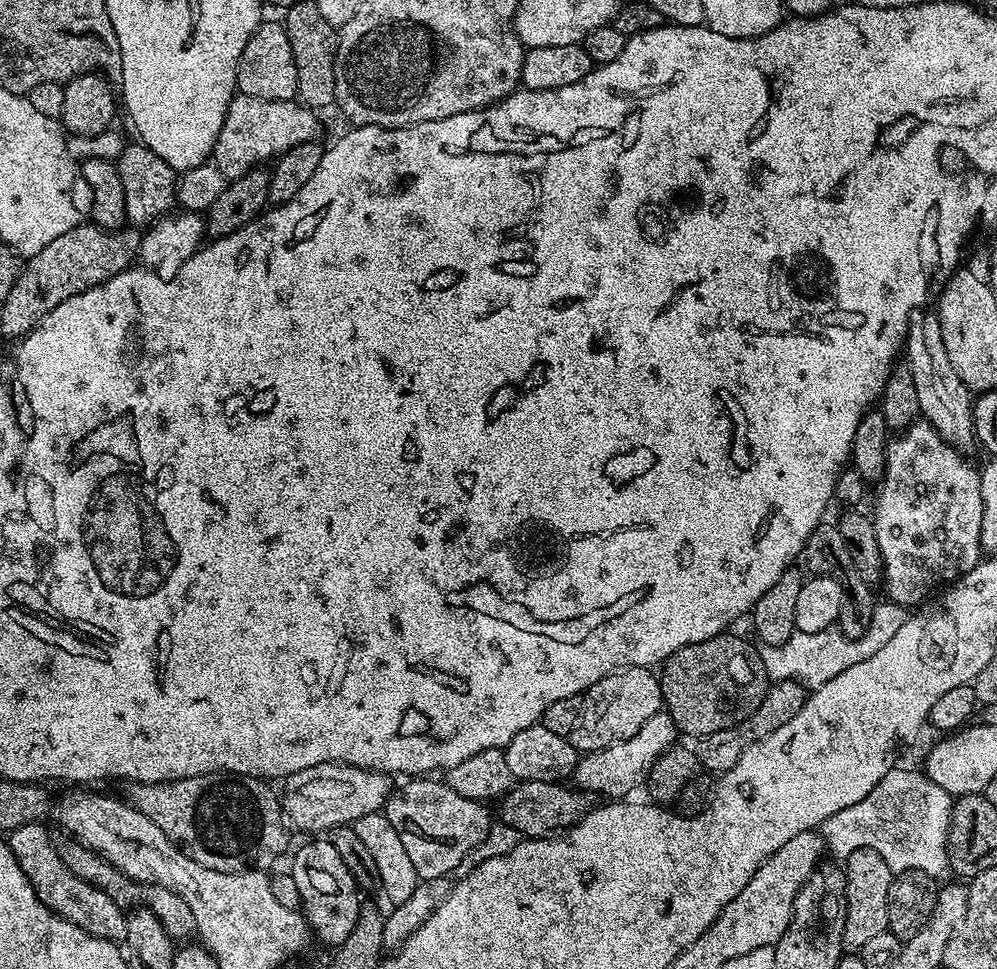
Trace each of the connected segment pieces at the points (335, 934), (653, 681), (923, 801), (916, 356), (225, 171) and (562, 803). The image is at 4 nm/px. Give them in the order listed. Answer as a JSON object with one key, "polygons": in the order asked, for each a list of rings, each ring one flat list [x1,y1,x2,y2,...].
{"polygons":[[[316,838,313,844,304,844,296,852,296,861,290,865,294,886,298,886,300,908,311,935,322,943,335,946,348,937,358,922,362,907,361,889,342,856,326,838]],[[651,667,622,668,603,676,594,686,590,686,584,696,582,722,572,731,570,737,577,753,583,754,614,746,626,738,634,738,642,726,656,712,661,711,660,682,657,673]],[[897,766,887,772,885,778,874,786,870,794,866,794,861,801,832,814,820,825,818,831,829,853,840,857,840,860,846,860,858,849,872,849,878,851,894,874,920,871,938,876,948,865,949,818,953,803,954,798,949,792,943,790,937,783,930,782,923,771]],[[913,311,908,322,908,338,906,341,906,365,913,376,915,393,918,394,919,415,940,437,959,449,974,442,972,427,973,393,958,378,958,370,950,363,950,354,946,354,946,346,942,342,942,326,939,315,935,311]],[[233,95,222,122,222,130,218,130,211,159,216,169,224,175,225,181,242,178,242,174,251,168,275,161,294,146,313,143,320,132,320,120,316,116,319,115,313,109,304,107,296,100,267,100]],[[521,780,513,783,512,788,498,801,499,823,513,827,524,838,543,838,553,834,563,833,577,824,580,819,592,811,594,800,589,793,581,792,564,782,534,782]]]}

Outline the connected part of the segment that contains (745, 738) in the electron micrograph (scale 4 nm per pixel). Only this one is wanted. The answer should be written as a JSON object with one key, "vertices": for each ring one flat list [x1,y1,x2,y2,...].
{"vertices":[[799,680,775,681,762,698,758,710,754,710,754,714,750,714,743,722,734,725,733,728,718,730,714,734,703,737,697,743,700,745,695,745,694,751,697,760,700,762,701,769,705,773,707,771,716,772,715,774,729,772,734,766,734,762,738,762,740,755,751,744,756,744,762,738,774,734,774,730,778,730,780,724,790,722,790,718,794,718,794,714,798,714,798,710,802,710,805,699,806,689]]}

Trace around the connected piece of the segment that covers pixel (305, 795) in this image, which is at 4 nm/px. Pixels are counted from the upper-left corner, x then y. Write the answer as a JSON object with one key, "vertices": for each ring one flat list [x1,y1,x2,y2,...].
{"vertices":[[349,764,310,766,283,781,282,812,293,829,324,834,329,828,352,825,358,818,366,818,366,814,381,811,394,791,392,780,387,772,371,772,369,768,352,768]]}

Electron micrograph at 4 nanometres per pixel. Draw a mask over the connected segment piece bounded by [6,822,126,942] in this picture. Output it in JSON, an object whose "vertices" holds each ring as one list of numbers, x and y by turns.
{"vertices":[[40,822,18,826,6,836,7,846,12,851,13,858,16,859,16,865,32,883,37,898,50,911,55,912,64,920,84,928,90,934,100,936,103,940,123,941,125,909,119,908,102,890,98,890,92,884,87,884,85,880,79,880,64,865,62,858,58,858,56,853,53,833,48,833,43,828,44,826]]}

